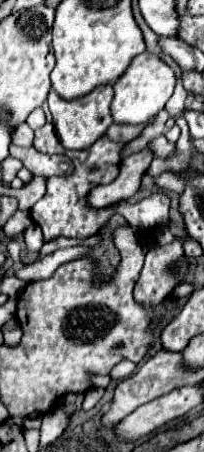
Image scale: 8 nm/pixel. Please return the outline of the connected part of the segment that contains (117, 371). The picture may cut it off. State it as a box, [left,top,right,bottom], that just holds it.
[111,359,137,381]

